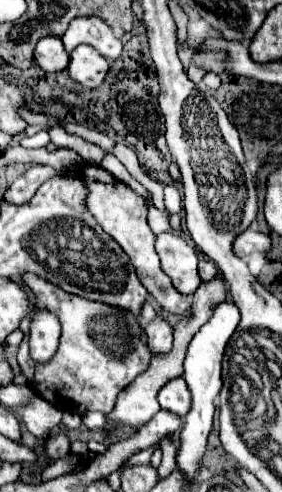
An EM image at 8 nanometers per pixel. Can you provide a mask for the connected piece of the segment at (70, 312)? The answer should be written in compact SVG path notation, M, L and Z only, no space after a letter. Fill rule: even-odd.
M23 274L23 282L37 296L37 306L49 308L61 320L61 344L55 354L55 360L49 364L33 364L29 358L29 320L21 322L21 332L25 334L19 346L19 366L27 376L29 386L49 404L59 408L61 412L87 414L91 410L109 414L113 410L117 394L131 384L141 372L147 370L151 360L151 350L147 350L143 338L145 332L135 314L127 314L127 310L115 310L115 306L107 306L101 302L87 302L75 294L67 294L59 290L59 286L35 276ZM105 316L105 334L101 334L101 324L95 318Z

